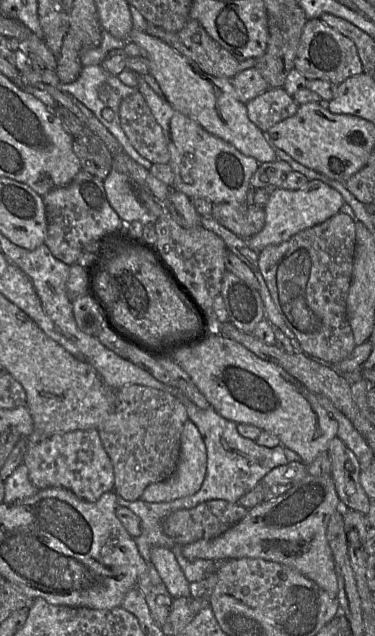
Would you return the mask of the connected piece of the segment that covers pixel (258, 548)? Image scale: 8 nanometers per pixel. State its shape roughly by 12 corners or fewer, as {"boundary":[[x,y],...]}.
{"boundary":[[305,469],[186,556],[296,569],[331,596],[332,476]]}

